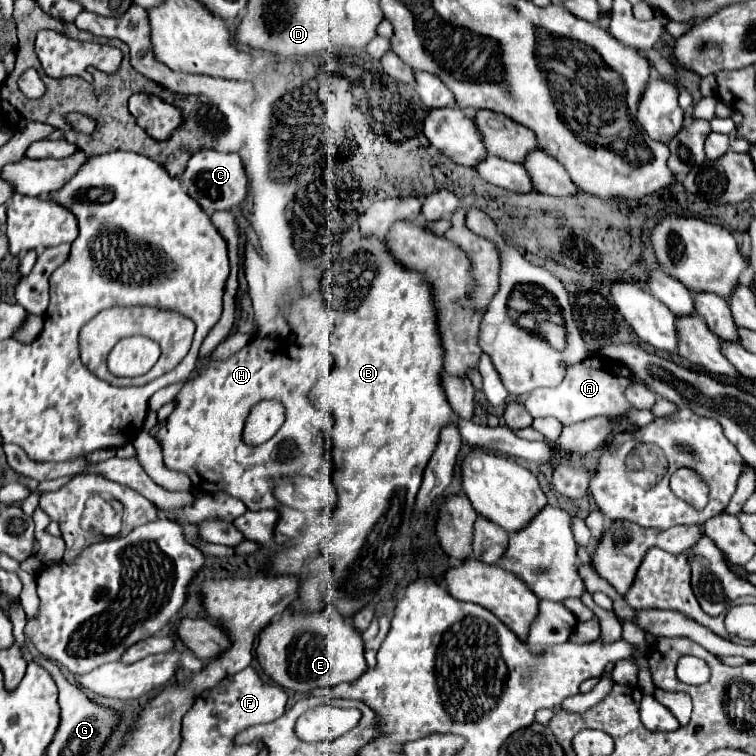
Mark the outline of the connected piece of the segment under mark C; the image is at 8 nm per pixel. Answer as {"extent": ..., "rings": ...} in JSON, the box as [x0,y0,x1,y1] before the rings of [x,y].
{"extent":[181,150,247,210],"rings":[[[199,150],[191,156],[185,172],[181,174],[181,182],[187,188],[187,194],[203,208],[203,210],[229,210],[239,206],[247,196],[247,174],[237,154],[215,152],[215,150]]]}

